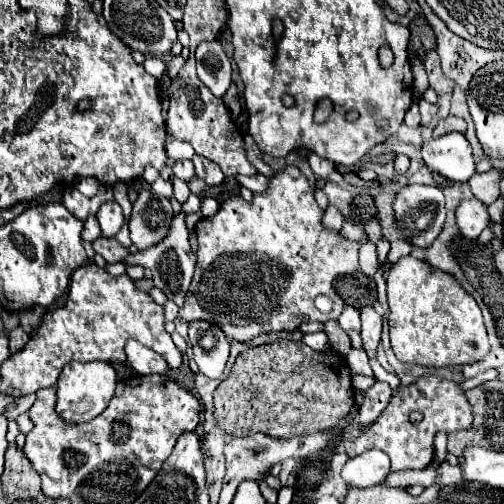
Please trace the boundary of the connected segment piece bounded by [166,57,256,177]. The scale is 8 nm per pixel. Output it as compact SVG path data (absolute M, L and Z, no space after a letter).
M192 57L186 61L186 65L180 69L180 73L172 79L172 85L168 89L168 97L170 97L170 107L168 107L166 131L174 139L188 141L198 155L218 163L226 177L232 177L236 173L240 173L240 175L256 175L256 167L246 157L244 139L242 139L236 123L232 121L230 111L226 109L222 99L216 99L208 91L208 87L204 87L200 83L200 79L196 77L196 69L194 69L194 59Z

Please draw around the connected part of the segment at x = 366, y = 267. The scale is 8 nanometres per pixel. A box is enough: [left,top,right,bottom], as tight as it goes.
[360,243,378,277]

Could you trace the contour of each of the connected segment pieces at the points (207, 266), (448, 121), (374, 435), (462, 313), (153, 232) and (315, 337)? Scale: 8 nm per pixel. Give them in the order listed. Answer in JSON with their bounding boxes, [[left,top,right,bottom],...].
[[178,165,360,341],[434,115,466,137],[346,375,474,471],[386,255,488,367],[128,191,174,251],[302,333,330,351]]

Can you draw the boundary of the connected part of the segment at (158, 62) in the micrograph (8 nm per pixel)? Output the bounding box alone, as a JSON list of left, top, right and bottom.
[144,55,166,79]

